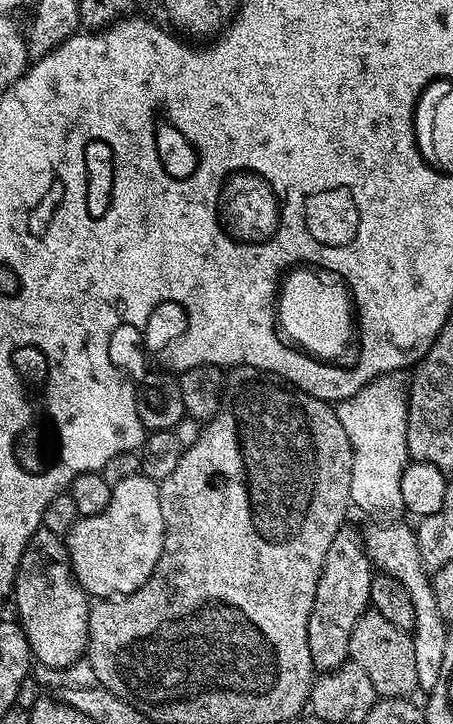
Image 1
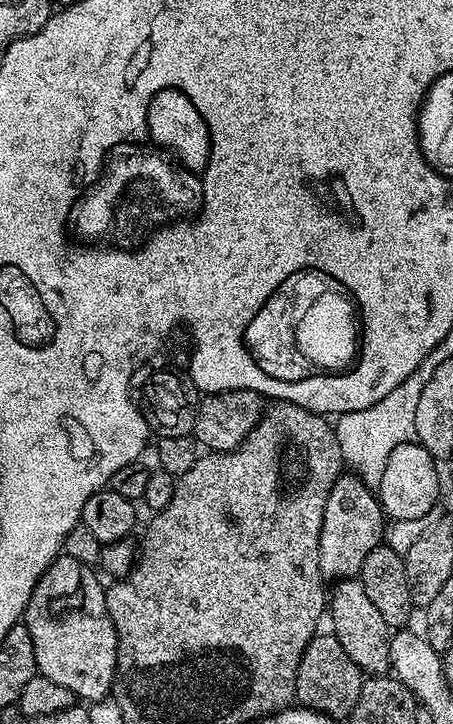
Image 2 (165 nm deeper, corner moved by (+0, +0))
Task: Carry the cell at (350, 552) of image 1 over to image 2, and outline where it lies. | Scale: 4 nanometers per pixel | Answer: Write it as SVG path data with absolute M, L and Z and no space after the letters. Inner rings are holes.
M342 474L326 498L326 510L322 518L320 535L320 574L328 582L339 582L359 577L366 554L385 539L386 515L377 493L367 488L355 474Z

